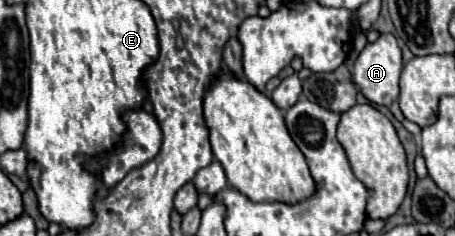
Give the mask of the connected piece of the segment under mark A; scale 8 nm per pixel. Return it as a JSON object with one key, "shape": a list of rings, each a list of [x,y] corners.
{"shape":[[[380,34],[374,44],[366,44],[354,62],[352,82],[360,88],[364,98],[378,106],[390,106],[398,98],[398,80],[402,72],[402,54],[396,38],[392,34]]]}

